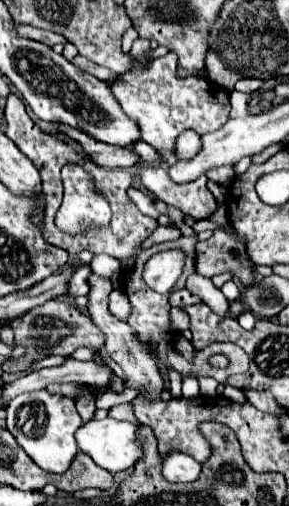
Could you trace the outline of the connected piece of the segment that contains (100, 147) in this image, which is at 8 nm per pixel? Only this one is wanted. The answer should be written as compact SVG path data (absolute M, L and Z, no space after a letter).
M55 125L59 129L59 133L65 133L67 137L75 139L79 145L85 147L87 157L105 169L113 169L113 167L133 167L135 161L139 161L139 157L127 149L127 147L119 147L119 145L107 145L103 141L95 141L93 137L85 135L79 129L67 127L67 125Z

